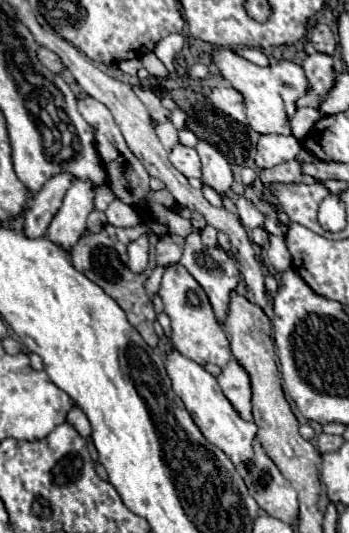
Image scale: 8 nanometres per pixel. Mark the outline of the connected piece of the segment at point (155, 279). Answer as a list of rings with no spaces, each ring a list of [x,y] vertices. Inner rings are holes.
[[[155,267],[155,271],[147,277],[147,283],[145,283],[145,291],[147,295],[153,299],[157,295],[157,289],[159,289],[159,281],[161,281],[161,275],[163,275],[163,267]]]

